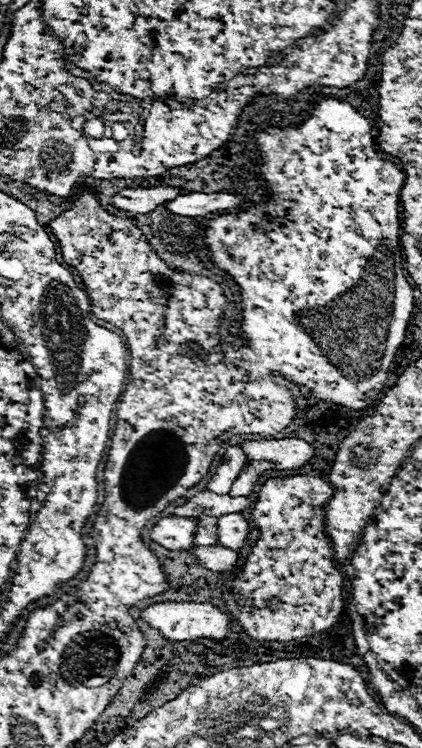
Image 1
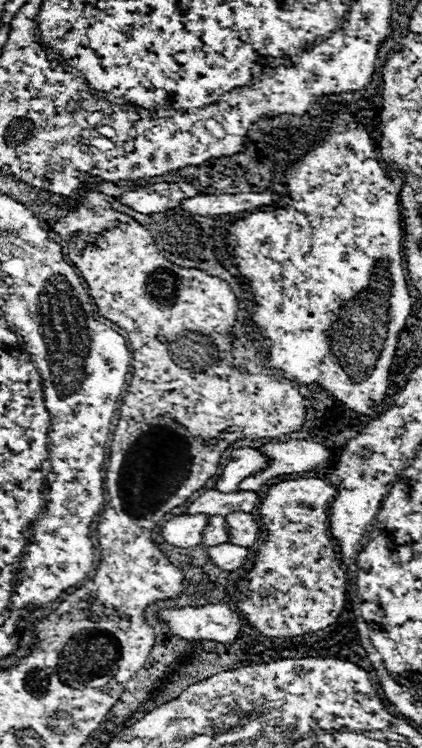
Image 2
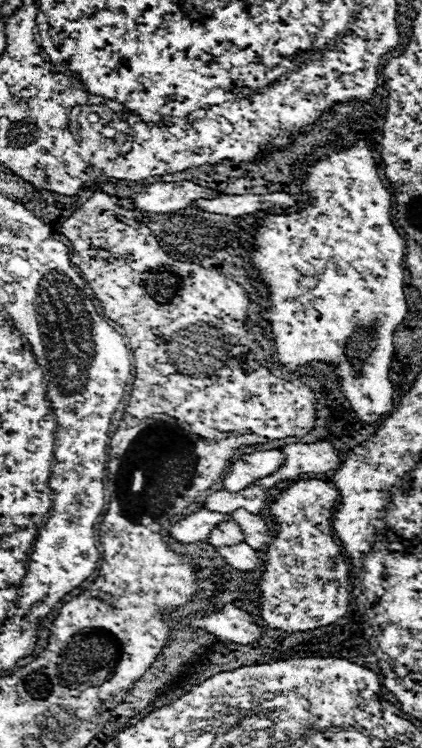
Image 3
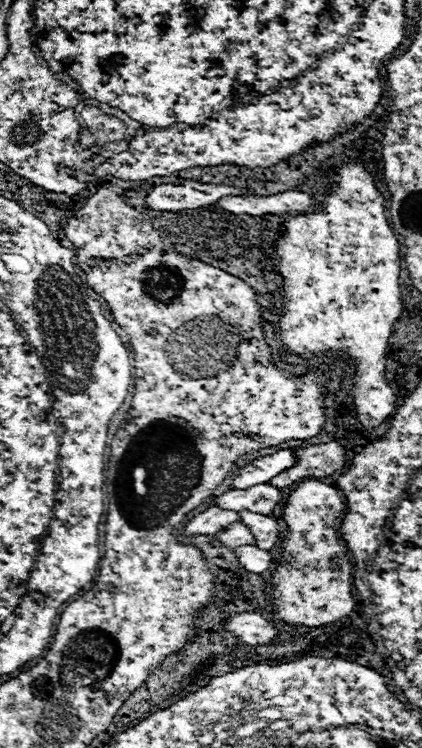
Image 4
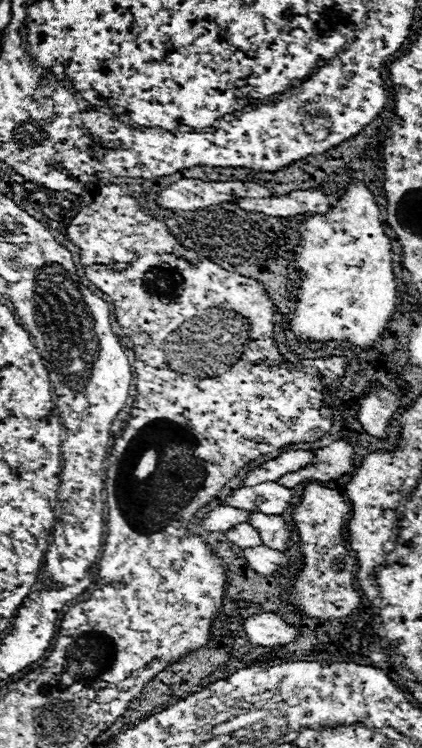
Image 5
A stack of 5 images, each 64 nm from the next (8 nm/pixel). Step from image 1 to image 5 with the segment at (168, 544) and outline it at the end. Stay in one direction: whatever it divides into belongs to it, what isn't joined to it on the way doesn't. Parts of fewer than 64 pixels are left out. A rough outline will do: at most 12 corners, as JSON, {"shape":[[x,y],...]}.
{"shape":[[218,506],[200,520],[210,532],[246,522],[250,512]]}

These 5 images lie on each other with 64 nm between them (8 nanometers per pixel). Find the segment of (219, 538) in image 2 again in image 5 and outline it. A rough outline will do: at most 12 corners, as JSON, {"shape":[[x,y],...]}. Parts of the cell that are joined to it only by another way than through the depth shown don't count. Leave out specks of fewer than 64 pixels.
{"shape":[[248,522],[224,532],[240,548],[260,546],[258,532]]}

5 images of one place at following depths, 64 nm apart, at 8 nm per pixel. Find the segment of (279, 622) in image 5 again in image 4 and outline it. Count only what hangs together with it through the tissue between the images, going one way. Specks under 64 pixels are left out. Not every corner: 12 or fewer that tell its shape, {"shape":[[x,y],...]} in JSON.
{"shape":[[256,612],[230,614],[224,624],[242,644],[268,644],[276,628]]}

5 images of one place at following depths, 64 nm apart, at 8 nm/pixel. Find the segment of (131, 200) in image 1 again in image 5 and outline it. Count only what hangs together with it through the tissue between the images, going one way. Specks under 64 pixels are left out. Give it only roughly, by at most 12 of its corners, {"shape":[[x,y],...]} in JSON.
{"shape":[[182,178],[158,192],[168,210],[204,210],[238,198],[270,198],[254,182]]}

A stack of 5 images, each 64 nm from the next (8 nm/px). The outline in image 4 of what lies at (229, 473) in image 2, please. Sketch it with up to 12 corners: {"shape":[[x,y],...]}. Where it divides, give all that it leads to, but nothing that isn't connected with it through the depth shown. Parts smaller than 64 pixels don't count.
{"shape":[[290,450],[254,458],[236,472],[232,488],[274,478],[294,464]]}

